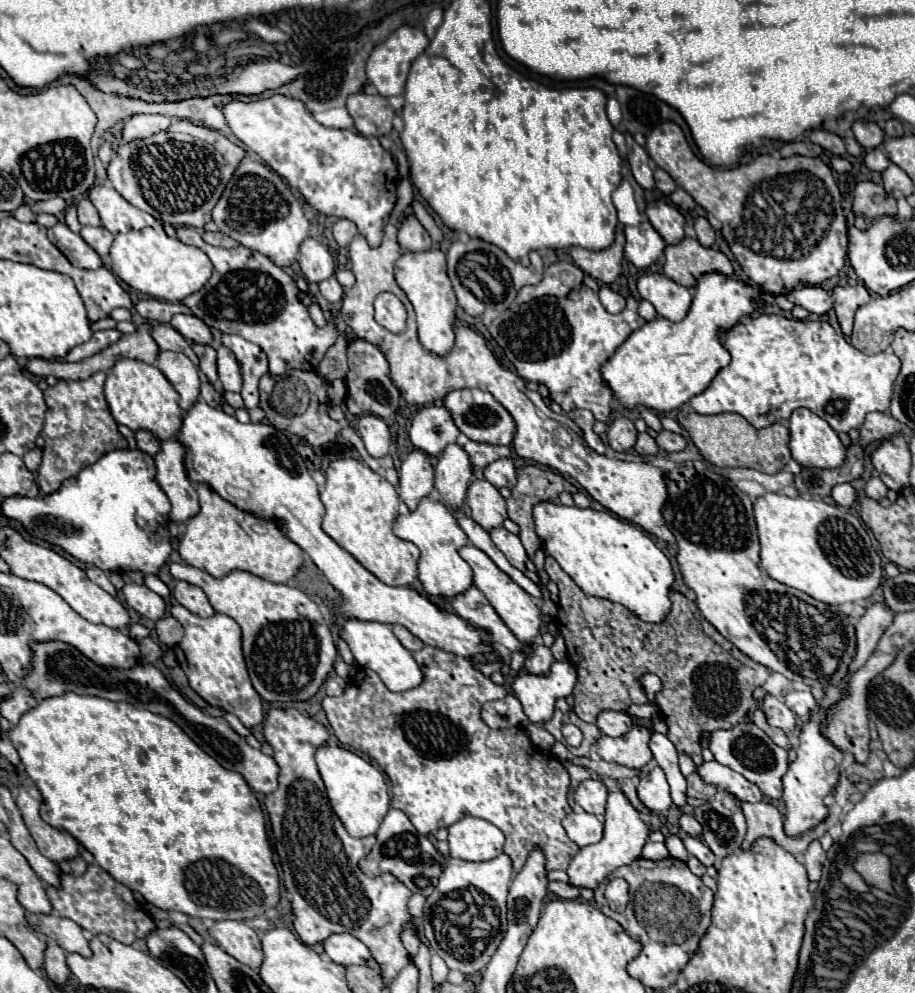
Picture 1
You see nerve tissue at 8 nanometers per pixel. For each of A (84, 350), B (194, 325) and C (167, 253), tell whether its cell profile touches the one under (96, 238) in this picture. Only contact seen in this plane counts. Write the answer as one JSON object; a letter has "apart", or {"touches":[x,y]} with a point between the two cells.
{"A":"apart","B":"apart","C":{"touches":[112,244]}}

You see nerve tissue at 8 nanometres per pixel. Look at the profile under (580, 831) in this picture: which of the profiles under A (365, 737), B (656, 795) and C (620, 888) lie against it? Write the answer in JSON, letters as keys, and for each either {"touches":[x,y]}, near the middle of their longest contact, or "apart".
{"A":{"touches":[567,833]},"B":"apart","C":"apart"}

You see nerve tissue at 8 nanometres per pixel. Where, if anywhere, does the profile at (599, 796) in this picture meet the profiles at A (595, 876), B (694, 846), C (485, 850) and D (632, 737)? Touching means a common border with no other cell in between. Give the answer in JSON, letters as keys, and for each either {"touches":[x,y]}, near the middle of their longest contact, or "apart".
{"A":{"touches":[606,802]},"B":"apart","C":"apart","D":"apart"}

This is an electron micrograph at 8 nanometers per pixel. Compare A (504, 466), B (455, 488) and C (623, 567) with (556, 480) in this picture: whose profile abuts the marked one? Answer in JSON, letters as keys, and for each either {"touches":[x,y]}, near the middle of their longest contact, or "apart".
{"A":{"touches":[516,477]},"B":"apart","C":{"touches":[533,519]}}

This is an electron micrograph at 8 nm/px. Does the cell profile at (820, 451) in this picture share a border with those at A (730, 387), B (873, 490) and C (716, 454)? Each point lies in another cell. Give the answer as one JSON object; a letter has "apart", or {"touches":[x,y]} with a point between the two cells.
{"A":{"touches":[815,414]},"B":"apart","C":{"touches":[788,441]}}

